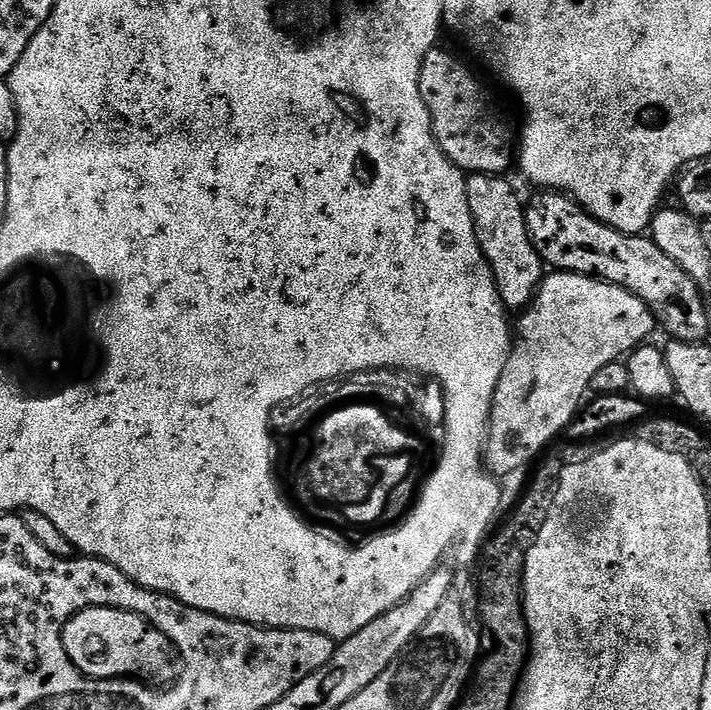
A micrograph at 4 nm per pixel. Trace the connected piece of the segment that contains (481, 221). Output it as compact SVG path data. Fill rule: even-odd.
M473 172L468 176L466 194L470 202L470 214L474 218L478 246L492 268L500 301L508 310L527 308L536 297L536 291L540 289L540 281L546 275L546 265L538 250L534 250L534 242L528 233L524 217L525 201L520 201L515 186L508 178L481 172Z

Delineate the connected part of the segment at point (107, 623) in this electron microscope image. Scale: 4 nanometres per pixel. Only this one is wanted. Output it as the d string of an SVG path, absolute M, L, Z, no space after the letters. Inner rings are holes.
M87 608L82 610L77 616L72 616L70 622L64 628L64 652L68 655L68 660L83 674L91 676L93 680L118 680L121 678L148 678L144 676L153 676L154 679L160 680L163 676L168 676L172 672L172 660L174 664L174 649L166 637L160 632L159 627L155 624L149 624L138 614L118 610L117 608Z

